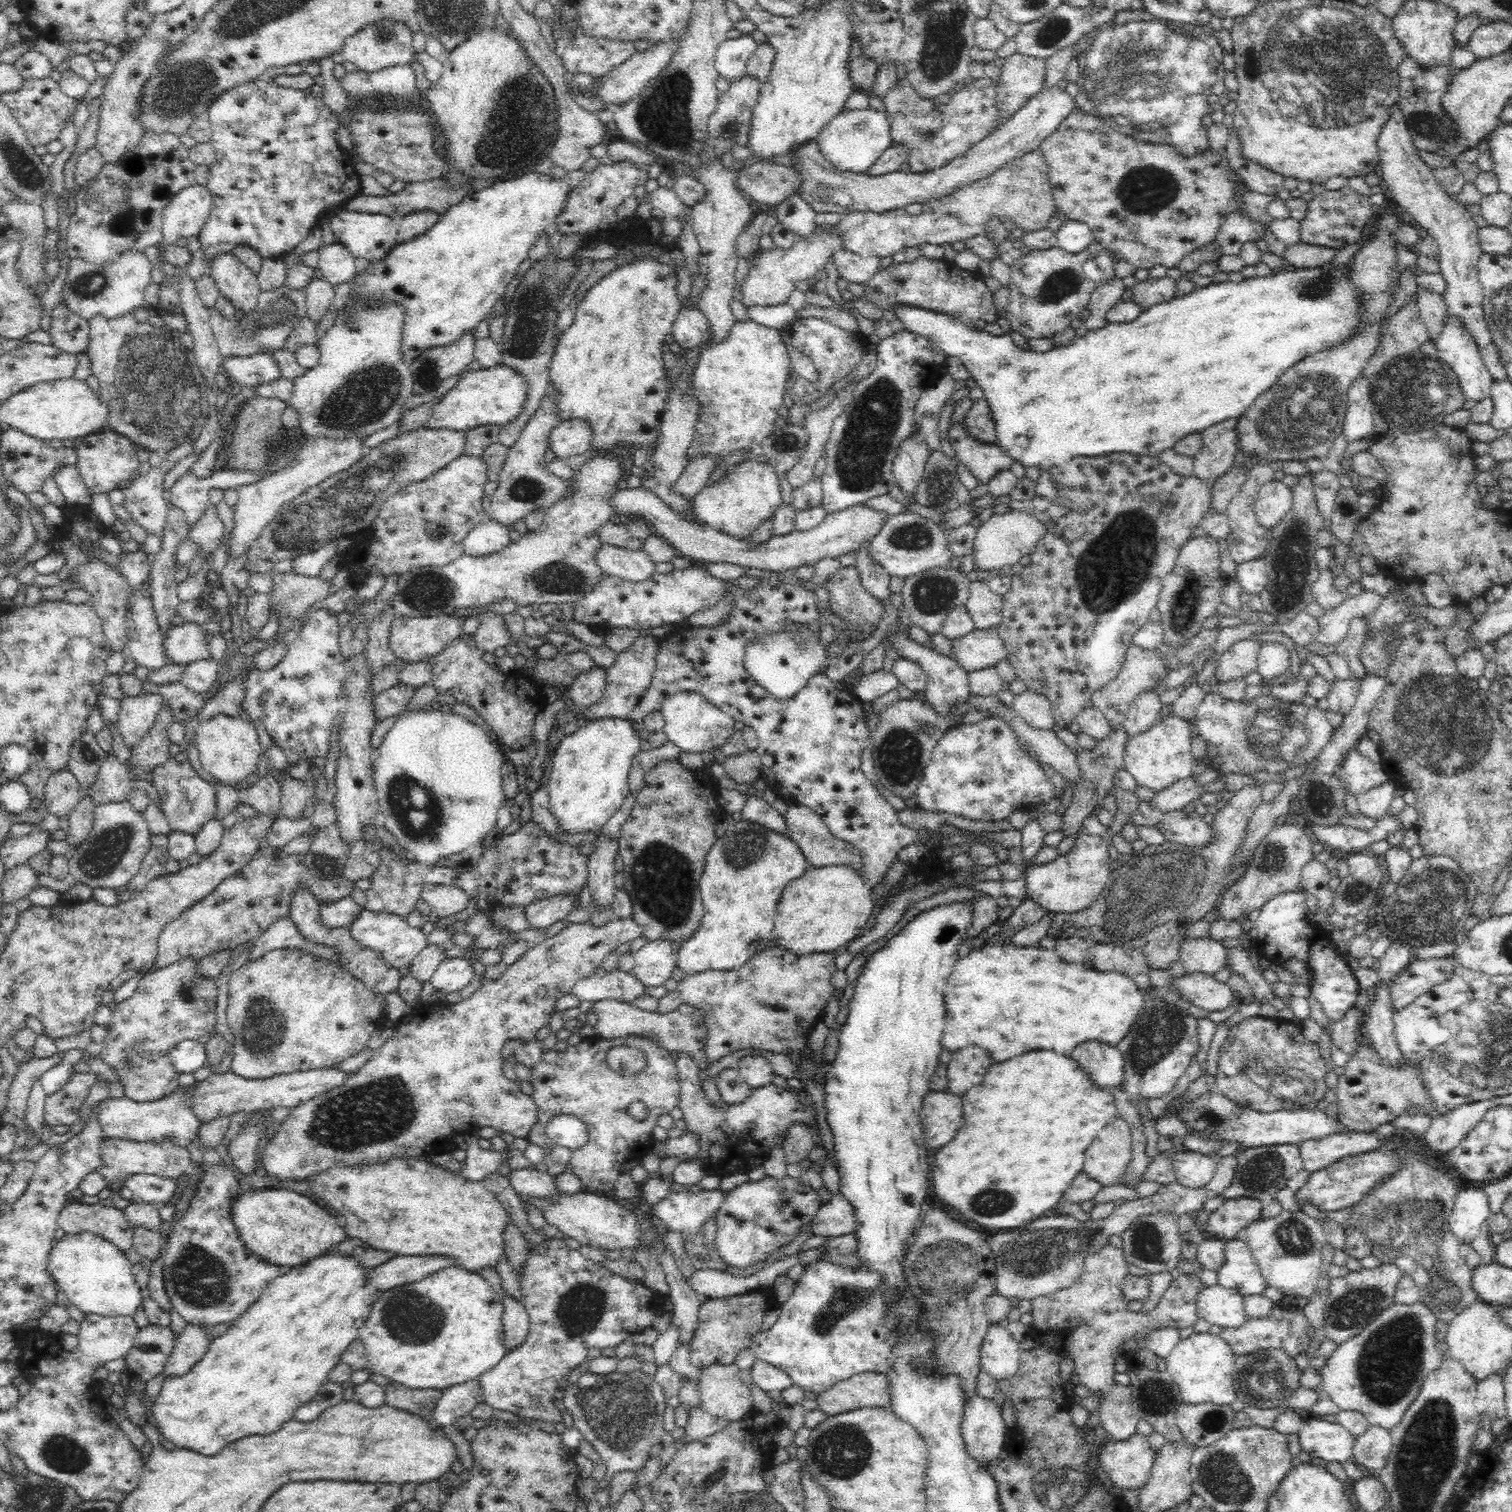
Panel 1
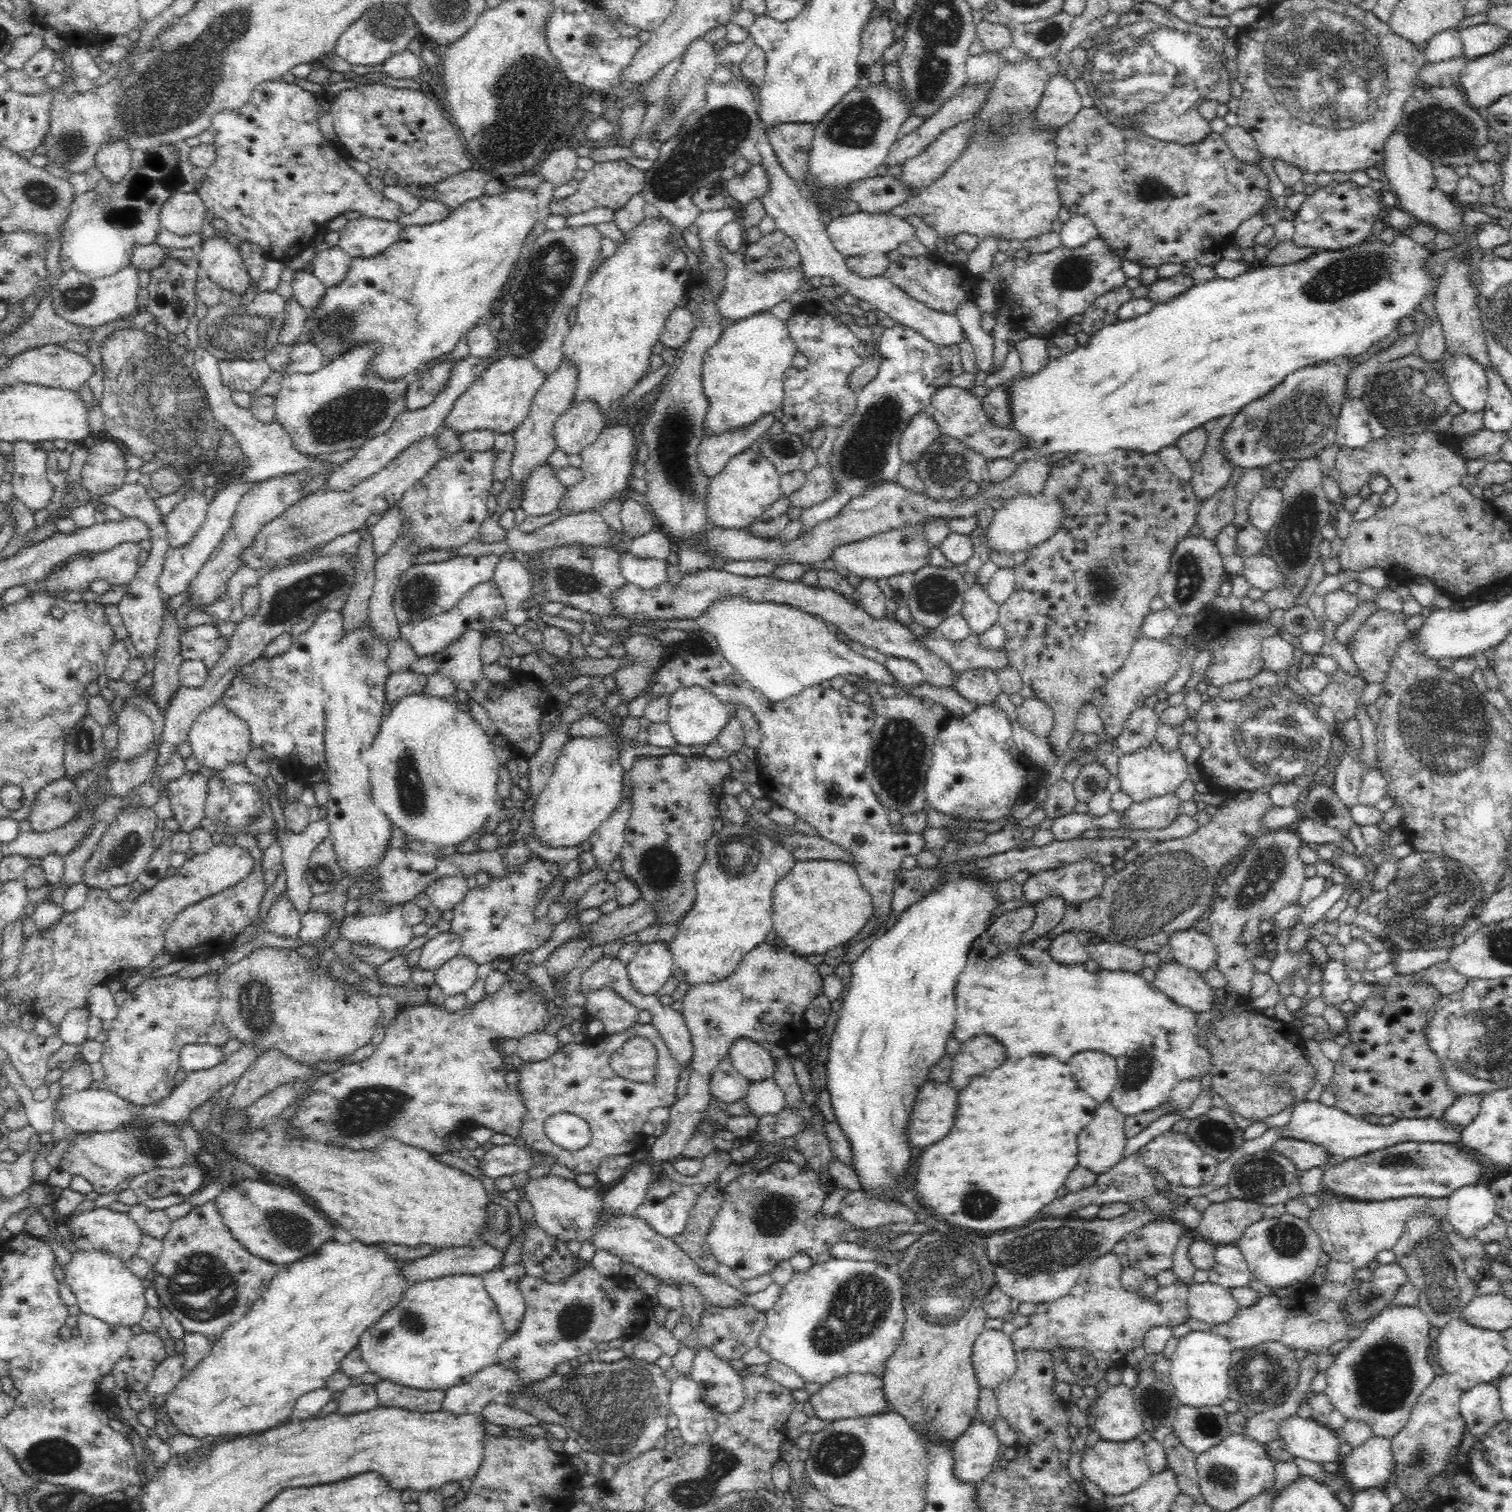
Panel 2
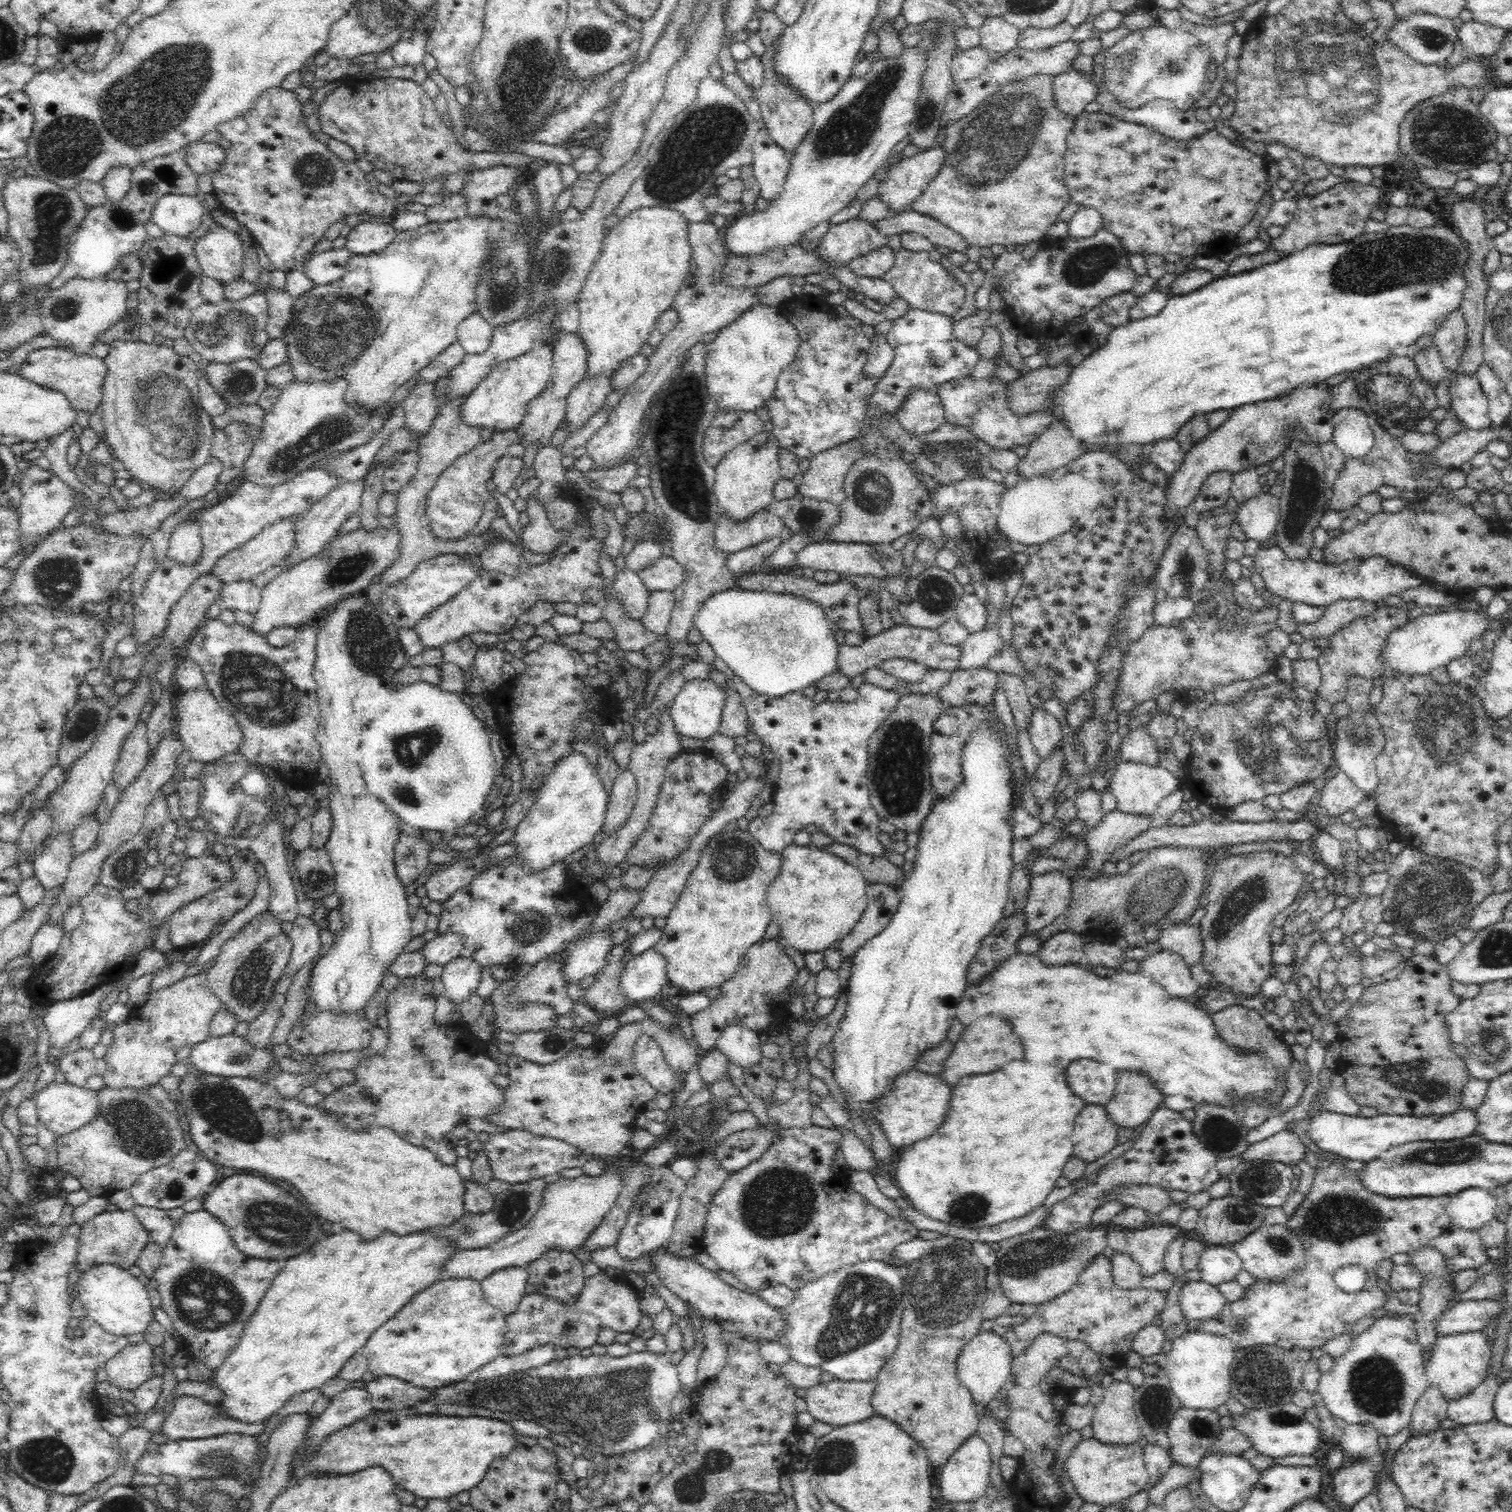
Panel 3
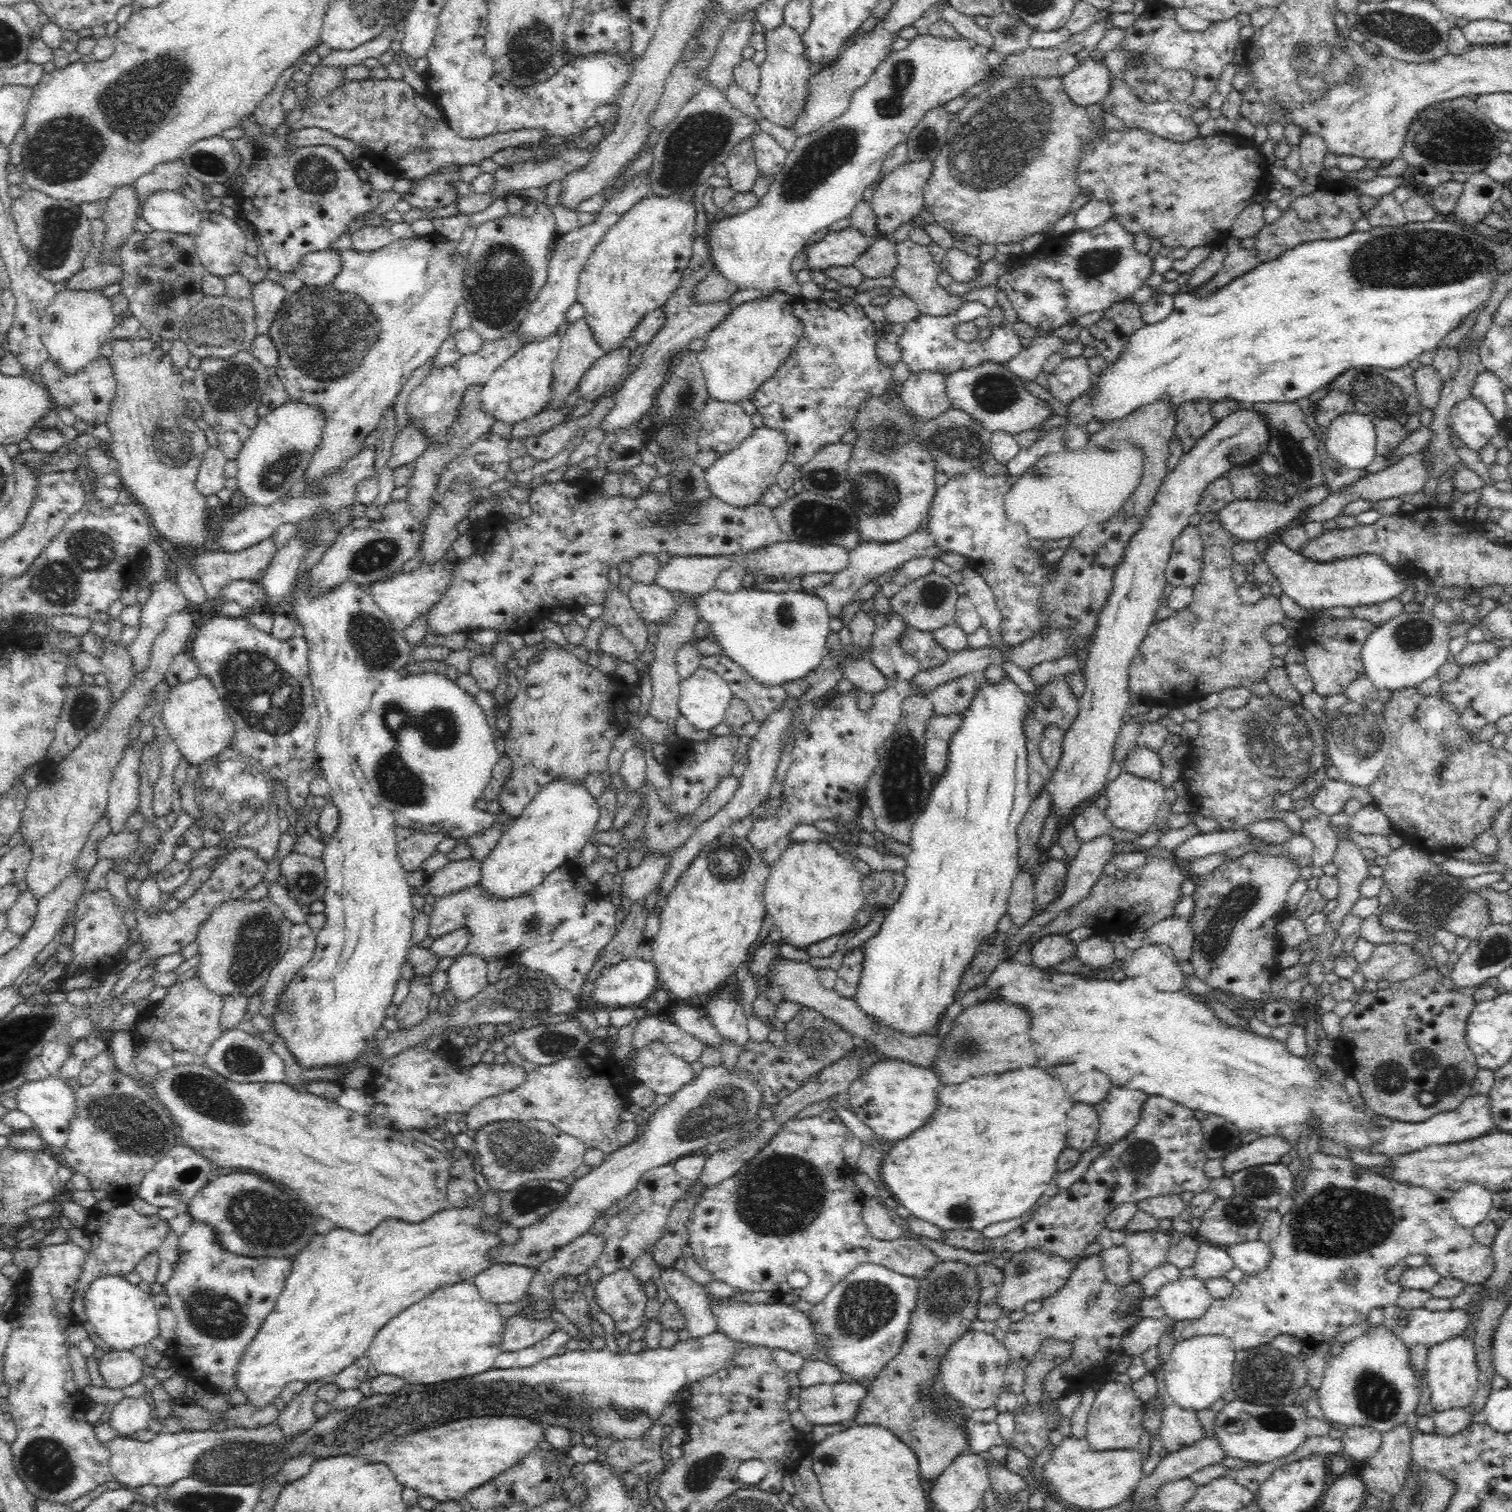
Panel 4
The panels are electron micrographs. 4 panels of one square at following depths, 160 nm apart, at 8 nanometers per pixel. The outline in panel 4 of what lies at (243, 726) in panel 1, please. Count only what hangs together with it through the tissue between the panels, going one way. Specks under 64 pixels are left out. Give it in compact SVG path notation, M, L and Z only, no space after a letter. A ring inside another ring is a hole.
M198 674L192 680L170 687L160 714L168 735L190 765L204 767L222 750L231 746L236 734L236 727L226 713L216 687L204 675Z

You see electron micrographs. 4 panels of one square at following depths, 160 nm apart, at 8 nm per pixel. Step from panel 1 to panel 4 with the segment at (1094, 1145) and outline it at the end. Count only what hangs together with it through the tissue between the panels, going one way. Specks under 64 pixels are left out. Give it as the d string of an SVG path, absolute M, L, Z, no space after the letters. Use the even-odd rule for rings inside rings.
M1074 1104L1066 1112L1066 1126L1068 1126L1066 1146L1076 1148L1080 1152L1094 1147L1100 1124L1096 1110L1092 1105Z

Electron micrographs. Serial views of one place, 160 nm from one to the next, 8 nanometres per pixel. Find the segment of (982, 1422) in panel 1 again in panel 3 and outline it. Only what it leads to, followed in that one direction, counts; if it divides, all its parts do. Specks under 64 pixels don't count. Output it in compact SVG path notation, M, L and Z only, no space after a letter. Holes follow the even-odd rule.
M974 1434L952 1454L940 1469L938 1494L944 1502L974 1502L989 1486L990 1451L985 1440Z

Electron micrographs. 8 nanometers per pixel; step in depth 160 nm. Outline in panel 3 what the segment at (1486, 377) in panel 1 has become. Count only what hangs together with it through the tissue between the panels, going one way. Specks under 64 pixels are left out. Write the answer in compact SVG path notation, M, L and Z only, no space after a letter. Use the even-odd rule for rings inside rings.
M1448 372L1447 382L1450 386L1451 409L1457 419L1468 430L1486 430L1492 426L1488 418L1487 396L1482 393L1475 374Z

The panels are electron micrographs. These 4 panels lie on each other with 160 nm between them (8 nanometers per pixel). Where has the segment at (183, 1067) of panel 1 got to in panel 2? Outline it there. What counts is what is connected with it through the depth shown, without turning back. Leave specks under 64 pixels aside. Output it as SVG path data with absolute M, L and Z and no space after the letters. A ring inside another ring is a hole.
M201 1040L194 1044L186 1044L179 1055L180 1067L187 1073L215 1068L225 1060L220 1047Z

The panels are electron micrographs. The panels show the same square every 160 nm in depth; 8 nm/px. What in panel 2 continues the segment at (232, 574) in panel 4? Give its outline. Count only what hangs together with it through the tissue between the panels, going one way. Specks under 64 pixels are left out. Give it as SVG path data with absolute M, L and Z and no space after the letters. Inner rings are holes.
M424 436L402 450L378 474L354 484L352 490L320 490L302 496L256 533L251 545L241 554L243 564L252 569L273 566L285 558L296 557L305 550L326 545L336 537L357 531L377 510L384 512L394 507L404 492L442 459L442 453L434 436Z

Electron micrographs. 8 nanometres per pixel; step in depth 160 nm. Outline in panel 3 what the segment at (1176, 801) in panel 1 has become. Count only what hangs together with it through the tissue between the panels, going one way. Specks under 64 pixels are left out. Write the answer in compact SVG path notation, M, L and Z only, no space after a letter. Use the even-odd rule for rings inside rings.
M1118 809L1106 813L1102 822L1090 829L1084 838L1087 859L1080 870L1102 874L1104 863L1110 861L1110 854L1148 830L1152 817L1152 814L1124 814Z

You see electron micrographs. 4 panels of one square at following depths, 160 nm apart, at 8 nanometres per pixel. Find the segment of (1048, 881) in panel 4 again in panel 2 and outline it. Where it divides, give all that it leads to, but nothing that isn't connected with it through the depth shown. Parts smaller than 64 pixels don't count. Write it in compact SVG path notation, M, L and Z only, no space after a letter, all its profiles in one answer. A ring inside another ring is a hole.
M1058 895L1046 896L1032 904L1032 907L1035 910L1035 919L1031 927L1022 934L1022 945L1034 943L1041 936L1045 936L1064 918L1067 909L1064 899Z

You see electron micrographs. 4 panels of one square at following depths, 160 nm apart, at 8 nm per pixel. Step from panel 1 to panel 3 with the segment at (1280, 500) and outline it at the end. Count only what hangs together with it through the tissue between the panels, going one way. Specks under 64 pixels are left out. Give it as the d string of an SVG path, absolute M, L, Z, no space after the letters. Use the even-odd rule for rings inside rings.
M1270 492L1254 495L1237 509L1237 523L1249 539L1258 542L1272 536L1280 520L1279 498Z

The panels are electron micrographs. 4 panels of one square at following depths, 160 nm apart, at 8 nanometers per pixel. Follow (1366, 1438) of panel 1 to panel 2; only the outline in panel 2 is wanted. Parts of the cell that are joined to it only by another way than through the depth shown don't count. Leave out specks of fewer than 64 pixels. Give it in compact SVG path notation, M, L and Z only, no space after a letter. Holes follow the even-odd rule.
M1374 1435L1364 1444L1346 1449L1339 1463L1341 1474L1354 1490L1384 1488L1392 1470L1391 1439Z

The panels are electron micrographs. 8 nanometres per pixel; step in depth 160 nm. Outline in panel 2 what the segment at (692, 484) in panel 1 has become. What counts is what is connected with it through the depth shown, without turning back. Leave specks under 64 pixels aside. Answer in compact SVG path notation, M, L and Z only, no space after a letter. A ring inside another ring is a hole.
M768 413L747 427L730 429L705 437L697 450L698 465L702 473L712 478L722 472L733 456L748 450L757 438L769 430L773 422L774 415Z

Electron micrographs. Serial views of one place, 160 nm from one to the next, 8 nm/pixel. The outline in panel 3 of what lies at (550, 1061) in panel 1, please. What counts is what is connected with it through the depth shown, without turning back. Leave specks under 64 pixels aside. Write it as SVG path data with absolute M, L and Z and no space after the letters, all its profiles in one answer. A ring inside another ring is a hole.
M646 1017L640 1022L628 1023L621 1026L608 1042L599 1042L587 1048L576 1047L570 1050L566 1057L555 1061L553 1064L538 1065L520 1059L514 1054L508 1057L507 1066L510 1070L509 1087L504 1092L504 1102L498 1106L494 1114L488 1115L486 1123L505 1129L524 1130L535 1136L554 1138L576 1147L586 1157L617 1156L620 1151L628 1146L634 1134L634 1117L636 1113L643 1113L648 1101L652 1101L658 1091L654 1089L631 1064L633 1058L632 1048L634 1041L640 1034L651 1036L660 1045L666 1062L681 1076L681 1082L673 1094L684 1090L684 1085L690 1068L700 1061L701 1054L697 1048L692 1047L680 1030L666 1031L652 1018Z

